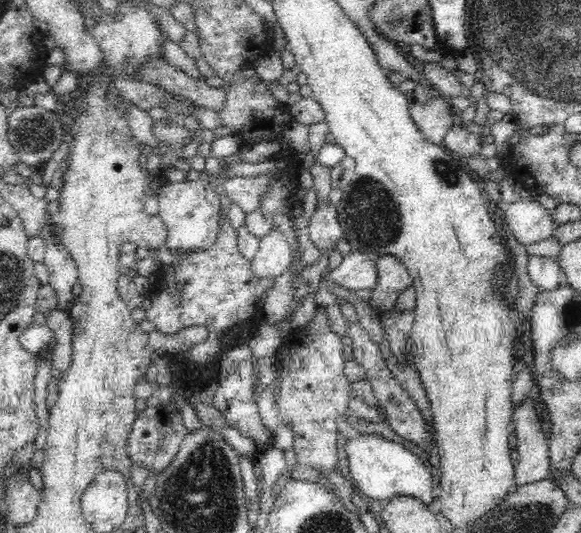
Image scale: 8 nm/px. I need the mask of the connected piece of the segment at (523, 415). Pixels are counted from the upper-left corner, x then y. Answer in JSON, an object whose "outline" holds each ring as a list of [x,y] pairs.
{"outline":[[[531,397],[512,409],[511,423],[517,436],[518,452],[513,482],[522,486],[545,479],[550,469],[549,440],[541,430]]]}

